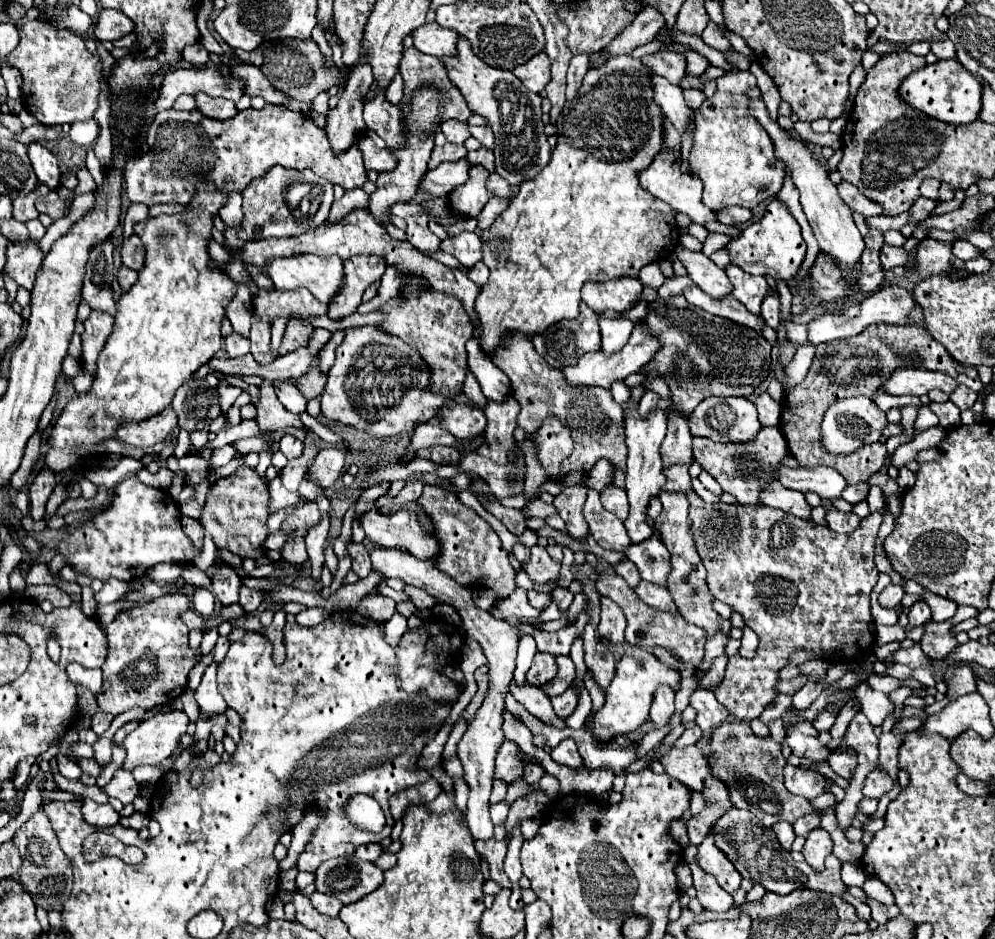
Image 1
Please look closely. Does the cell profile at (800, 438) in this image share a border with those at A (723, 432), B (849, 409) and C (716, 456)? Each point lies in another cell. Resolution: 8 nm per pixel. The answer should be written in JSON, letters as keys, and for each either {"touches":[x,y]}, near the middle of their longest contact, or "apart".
{"A":"apart","B":{"touches":[821,421]},"C":{"touches":[784,438]}}

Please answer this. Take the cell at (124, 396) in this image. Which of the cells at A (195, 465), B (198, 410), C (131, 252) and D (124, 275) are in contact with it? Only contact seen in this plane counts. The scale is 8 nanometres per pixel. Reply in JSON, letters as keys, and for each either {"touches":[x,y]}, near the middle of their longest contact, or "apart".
{"A":"apart","B":{"touches":[177,389]},"C":{"touches":[145,249]},"D":{"touches":[132,283]}}

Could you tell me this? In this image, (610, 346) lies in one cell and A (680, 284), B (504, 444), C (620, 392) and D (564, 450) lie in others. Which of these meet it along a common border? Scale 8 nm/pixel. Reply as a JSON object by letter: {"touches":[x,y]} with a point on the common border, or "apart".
{"A":"apart","B":"apart","C":"apart","D":"apart"}

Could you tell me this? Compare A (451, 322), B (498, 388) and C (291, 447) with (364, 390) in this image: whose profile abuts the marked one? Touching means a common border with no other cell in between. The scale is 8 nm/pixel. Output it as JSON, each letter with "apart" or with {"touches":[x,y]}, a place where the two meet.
{"A":{"touches":[422,359]},"B":"apart","C":"apart"}

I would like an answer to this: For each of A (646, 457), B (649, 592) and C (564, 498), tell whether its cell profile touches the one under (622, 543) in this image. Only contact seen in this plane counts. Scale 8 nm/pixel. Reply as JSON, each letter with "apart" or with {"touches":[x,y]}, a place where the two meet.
{"A":{"touches":[627,532]},"B":"apart","C":{"touches":[583,516]}}

